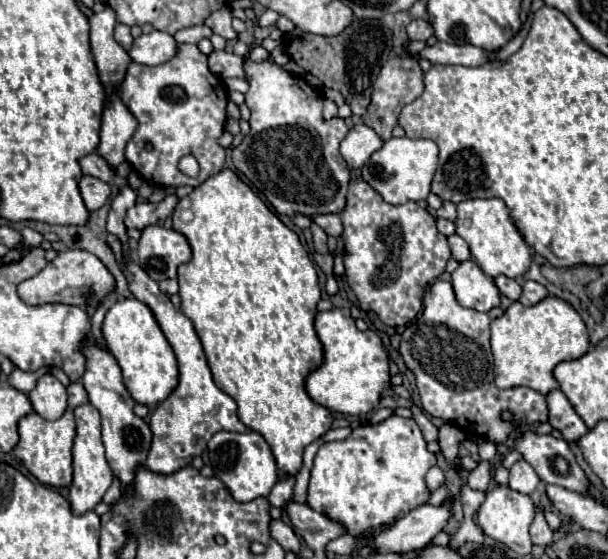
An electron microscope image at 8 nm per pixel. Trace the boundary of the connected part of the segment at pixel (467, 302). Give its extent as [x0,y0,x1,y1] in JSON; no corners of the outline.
[452,260,500,312]

